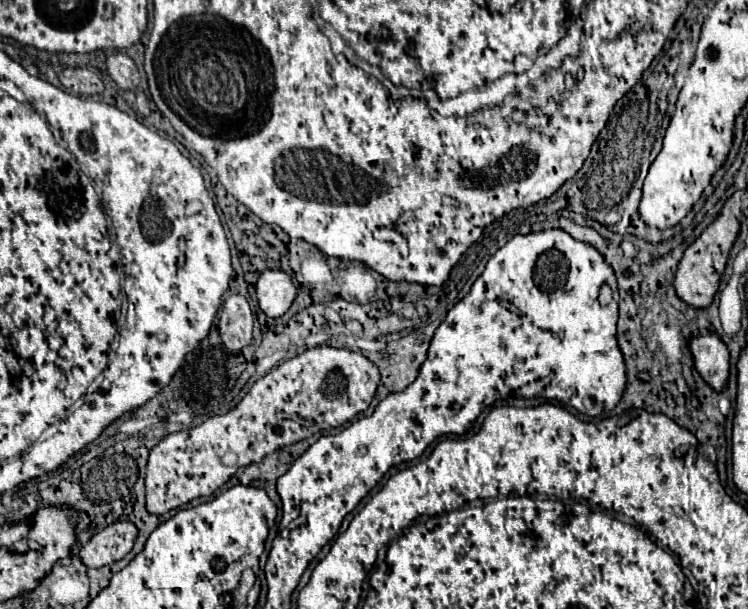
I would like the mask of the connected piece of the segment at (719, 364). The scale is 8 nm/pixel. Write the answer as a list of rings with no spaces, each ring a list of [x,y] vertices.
[[[714,332],[692,338],[690,350],[694,356],[694,368],[700,372],[702,380],[716,392],[722,392],[730,370],[730,354],[722,338],[718,338]]]

